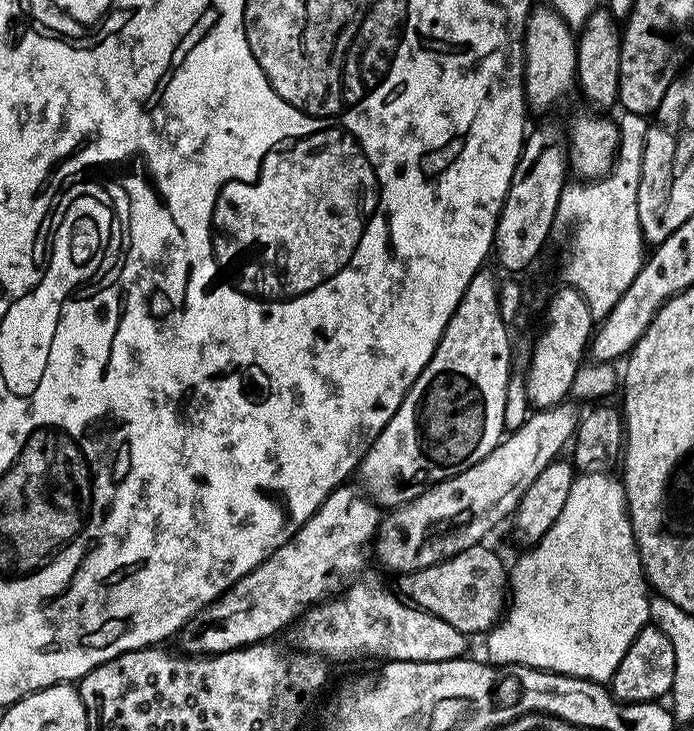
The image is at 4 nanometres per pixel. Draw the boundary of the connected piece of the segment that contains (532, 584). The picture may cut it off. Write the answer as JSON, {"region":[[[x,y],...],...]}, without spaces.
{"region":[[[590,470],[575,477],[570,496],[562,514],[536,545],[533,552],[528,552],[514,568],[514,585],[511,591],[510,605],[503,613],[502,619],[496,627],[487,633],[488,656],[493,665],[521,664],[524,667],[537,668],[540,671],[557,672],[558,674],[577,676],[580,679],[599,682],[611,681],[612,675],[618,670],[618,662],[626,658],[626,650],[634,642],[634,638],[643,628],[649,627],[652,614],[653,593],[650,591],[650,581],[646,571],[644,557],[639,541],[636,540],[636,531],[632,528],[632,515],[628,512],[628,495],[624,492],[623,483],[616,480],[604,470]]]}

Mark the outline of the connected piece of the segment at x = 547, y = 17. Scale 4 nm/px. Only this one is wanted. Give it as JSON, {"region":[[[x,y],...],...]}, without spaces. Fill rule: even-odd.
{"region":[[[536,6],[524,32],[524,95],[536,108],[548,108],[576,84],[576,36],[559,14],[547,6]]]}

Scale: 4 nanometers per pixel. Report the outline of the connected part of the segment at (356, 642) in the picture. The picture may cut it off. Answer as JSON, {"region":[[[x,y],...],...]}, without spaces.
{"region":[[[361,579],[299,617],[295,625],[296,640],[303,651],[328,662],[354,656],[384,656],[385,661],[442,662],[463,657],[469,651],[469,637],[450,622],[417,607],[399,591],[391,592],[386,585],[368,579]]]}

